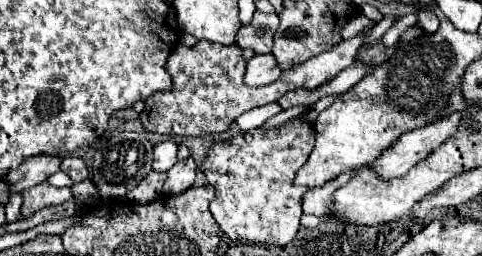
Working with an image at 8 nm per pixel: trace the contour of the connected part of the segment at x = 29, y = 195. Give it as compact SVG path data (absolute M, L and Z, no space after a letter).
M45 181L41 185L35 185L27 191L23 191L23 207L21 207L21 215L23 217L29 217L33 215L37 209L43 209L47 205L59 205L59 203L65 203L73 199L71 195L71 189L69 187L63 187L63 189L57 189L57 187L51 187L47 185Z

